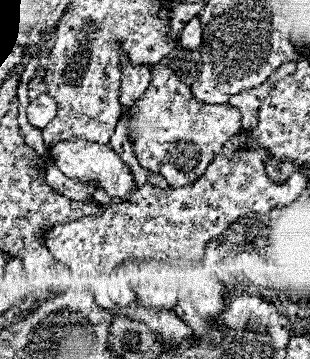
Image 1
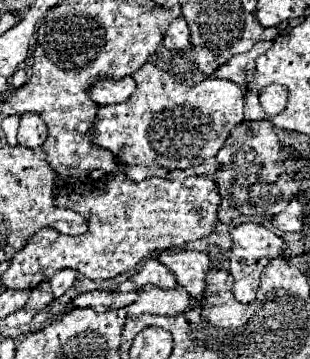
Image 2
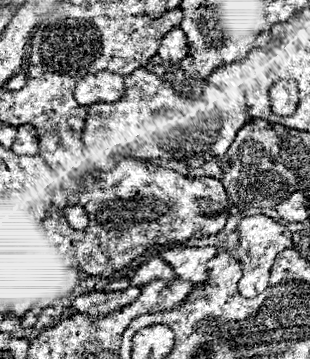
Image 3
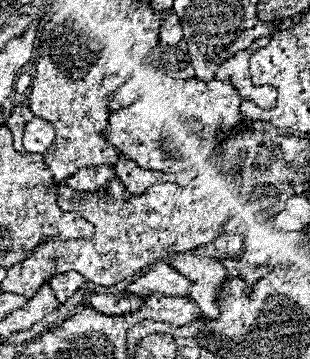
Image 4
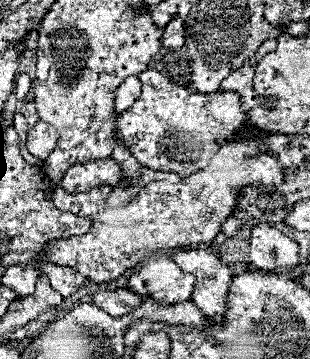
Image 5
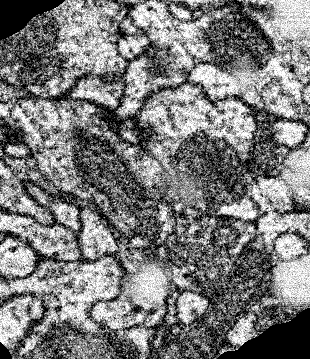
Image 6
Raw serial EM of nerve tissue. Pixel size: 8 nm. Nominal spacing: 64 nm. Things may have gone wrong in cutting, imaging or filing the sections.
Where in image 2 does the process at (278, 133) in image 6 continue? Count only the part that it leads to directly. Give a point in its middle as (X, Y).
(178, 36)

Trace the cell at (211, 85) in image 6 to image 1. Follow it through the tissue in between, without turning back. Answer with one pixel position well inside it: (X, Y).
(135, 80)

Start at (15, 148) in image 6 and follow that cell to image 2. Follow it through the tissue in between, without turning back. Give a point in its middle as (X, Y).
(64, 280)

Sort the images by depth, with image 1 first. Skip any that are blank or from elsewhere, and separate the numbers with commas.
1, 5, 4, 2, 3, 6

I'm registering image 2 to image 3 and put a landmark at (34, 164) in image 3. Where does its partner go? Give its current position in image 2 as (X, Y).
(37, 155)

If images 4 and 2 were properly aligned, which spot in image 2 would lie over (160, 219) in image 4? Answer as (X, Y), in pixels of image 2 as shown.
(156, 216)

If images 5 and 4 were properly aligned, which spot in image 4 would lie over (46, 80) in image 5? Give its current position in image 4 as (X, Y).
(47, 79)

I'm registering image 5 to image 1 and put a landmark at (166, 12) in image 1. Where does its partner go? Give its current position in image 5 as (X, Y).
(140, 19)

